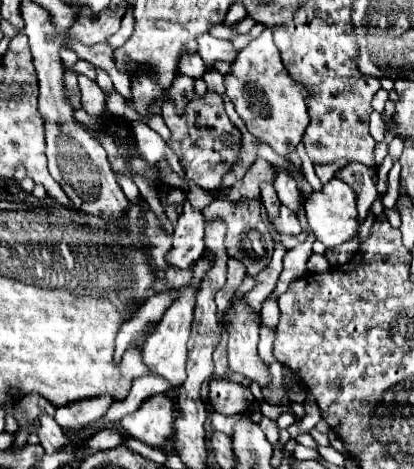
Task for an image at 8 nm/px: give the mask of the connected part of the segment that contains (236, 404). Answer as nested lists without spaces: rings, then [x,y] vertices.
[[[211,380],[209,386],[211,410],[225,416],[243,414],[255,400],[249,388],[243,388],[241,384],[235,384],[231,380]]]

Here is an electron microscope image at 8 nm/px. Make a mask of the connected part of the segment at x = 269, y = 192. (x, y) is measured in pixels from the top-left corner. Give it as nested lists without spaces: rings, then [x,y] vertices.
[[[261,184],[261,200],[269,212],[269,222],[275,220],[275,216],[279,212],[279,200],[277,200],[275,188],[271,184]]]

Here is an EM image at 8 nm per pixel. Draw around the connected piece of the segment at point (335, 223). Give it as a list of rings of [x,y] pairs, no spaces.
[[[333,178],[321,190],[315,190],[305,200],[305,212],[307,212],[307,220],[309,220],[317,240],[323,242],[327,248],[335,248],[357,234],[359,222],[357,222],[355,192],[351,190],[351,186],[347,182],[343,182],[339,178]]]

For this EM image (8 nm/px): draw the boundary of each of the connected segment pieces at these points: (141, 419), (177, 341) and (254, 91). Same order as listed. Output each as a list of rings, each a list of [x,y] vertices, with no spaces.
[[[157,394],[143,402],[143,406],[137,412],[127,414],[121,420],[121,426],[123,430],[127,430],[127,434],[131,434],[137,440],[149,446],[161,446],[173,434],[173,420],[173,400],[165,394]]]
[[[185,286],[179,292],[179,298],[173,302],[169,312],[165,312],[159,326],[151,332],[151,336],[143,344],[143,362],[151,370],[151,374],[165,378],[173,388],[179,388],[185,382],[185,360],[187,360],[187,340],[191,334],[193,322],[193,308],[195,308],[195,294],[197,290]]]
[[[265,28],[259,38],[251,40],[233,62],[233,70],[225,76],[227,96],[235,104],[237,114],[245,122],[247,130],[261,142],[269,144],[277,154],[289,156],[301,142],[305,128],[309,126],[307,116],[307,92],[303,84],[297,84],[281,62],[281,54],[273,42],[271,30]]]

